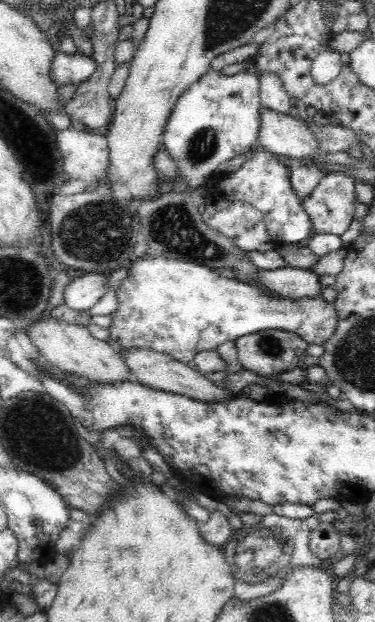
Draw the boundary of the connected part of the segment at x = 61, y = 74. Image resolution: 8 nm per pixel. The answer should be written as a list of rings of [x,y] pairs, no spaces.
[[[78,50],[71,54],[57,52],[53,65],[51,65],[51,78],[59,87],[65,83],[78,86],[80,83],[89,80],[91,75],[97,71],[97,63],[93,57]]]

